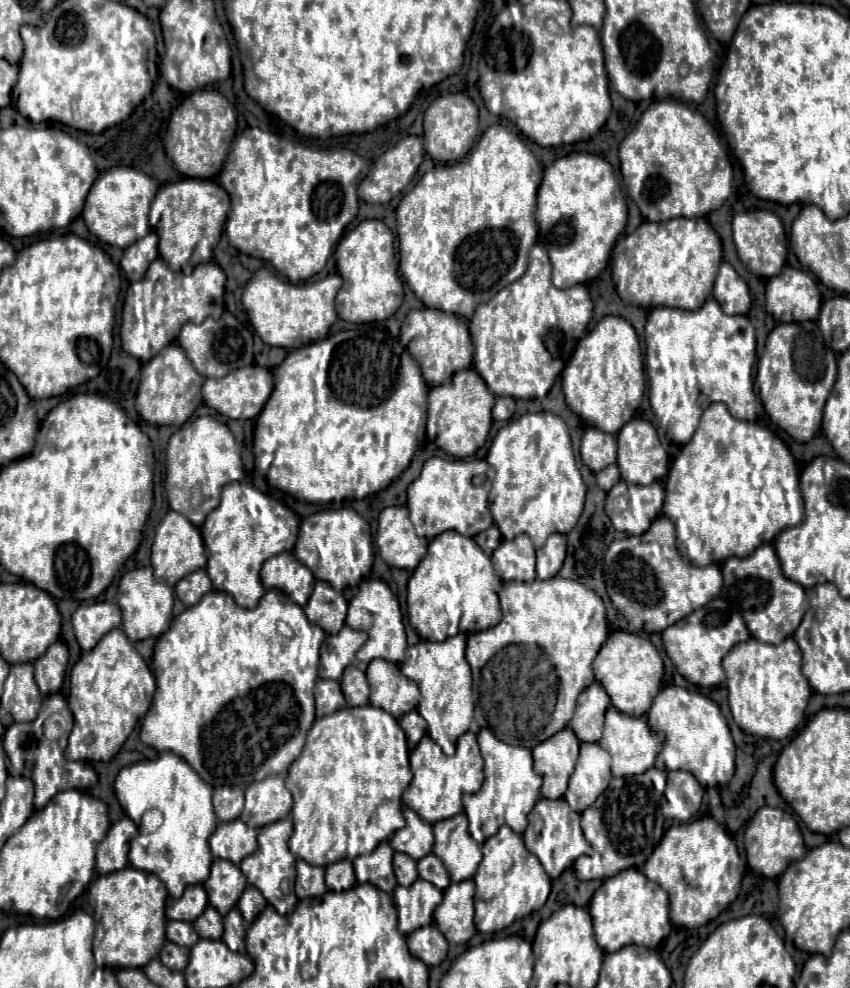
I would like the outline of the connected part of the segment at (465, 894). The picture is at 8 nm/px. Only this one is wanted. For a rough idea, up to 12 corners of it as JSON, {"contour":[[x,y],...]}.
{"contour":[[473,880],[449,884],[433,918],[451,944],[475,934]]}

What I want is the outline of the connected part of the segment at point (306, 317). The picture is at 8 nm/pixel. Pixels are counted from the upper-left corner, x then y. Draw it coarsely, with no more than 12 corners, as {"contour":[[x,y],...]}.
{"contour":[[259,268],[241,302],[265,344],[301,348],[337,320],[339,274]]}

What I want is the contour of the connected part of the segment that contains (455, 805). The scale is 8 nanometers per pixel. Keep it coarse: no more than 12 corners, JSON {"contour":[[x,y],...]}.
{"contour":[[473,730],[453,756],[425,736],[403,804],[429,824],[463,810],[483,782]]}

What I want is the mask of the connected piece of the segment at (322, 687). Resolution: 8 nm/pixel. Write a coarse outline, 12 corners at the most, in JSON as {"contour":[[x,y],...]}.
{"contour":[[317,680],[317,718],[345,706],[337,680]]}

